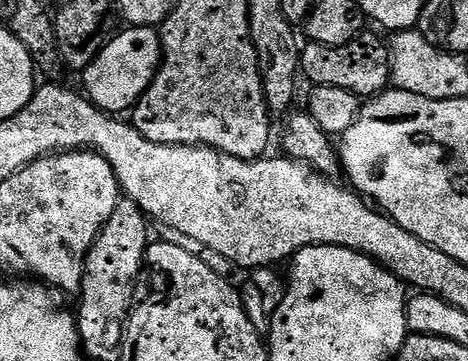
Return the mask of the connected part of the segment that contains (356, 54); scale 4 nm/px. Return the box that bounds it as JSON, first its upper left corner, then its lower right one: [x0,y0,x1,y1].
[299,32,391,100]

